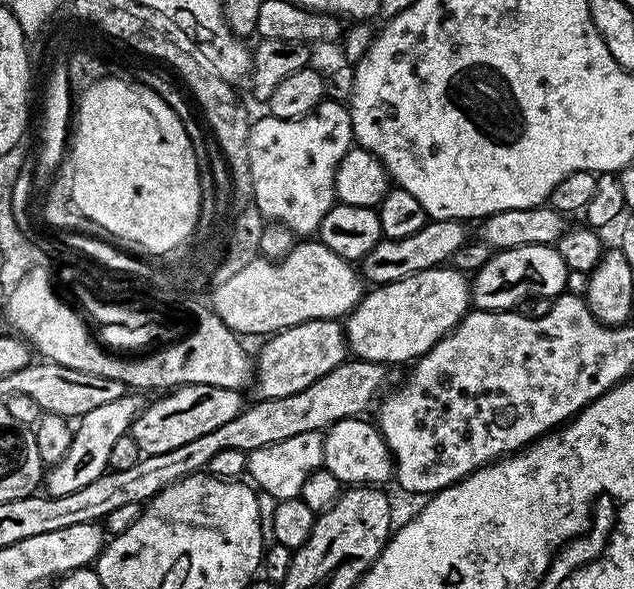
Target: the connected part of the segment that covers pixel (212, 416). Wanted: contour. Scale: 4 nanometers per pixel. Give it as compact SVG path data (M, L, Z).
M193 384L177 386L164 393L156 402L148 401L131 423L129 438L132 438L143 454L160 454L169 452L181 444L189 444L189 440L197 440L197 436L205 436L205 432L213 432L213 428L221 428L221 424L233 420L243 411L244 395L237 390L226 390L209 384Z

